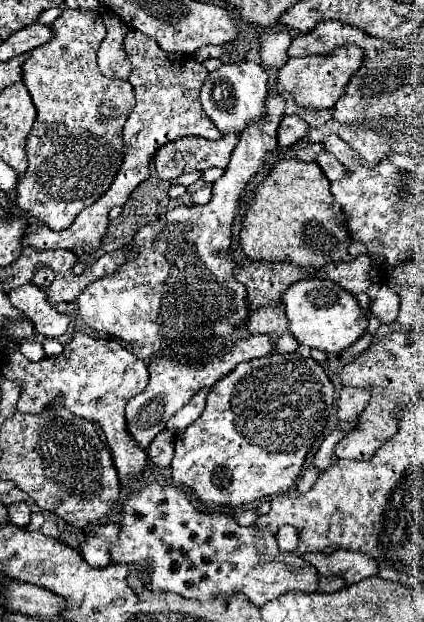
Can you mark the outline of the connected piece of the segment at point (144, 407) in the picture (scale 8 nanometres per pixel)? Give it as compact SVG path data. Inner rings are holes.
M253 335L249 339L237 341L229 351L225 351L223 357L209 357L207 361L203 361L203 365L183 365L183 363L179 363L175 359L151 361L149 363L151 379L149 379L147 389L143 393L131 397L127 407L125 407L127 433L145 451L149 447L149 443L155 439L155 435L165 429L165 423L171 419L171 415L175 415L199 389L217 383L227 373L231 373L239 363L251 361L255 357L269 355L271 351L273 351L273 347L271 347L267 335Z

